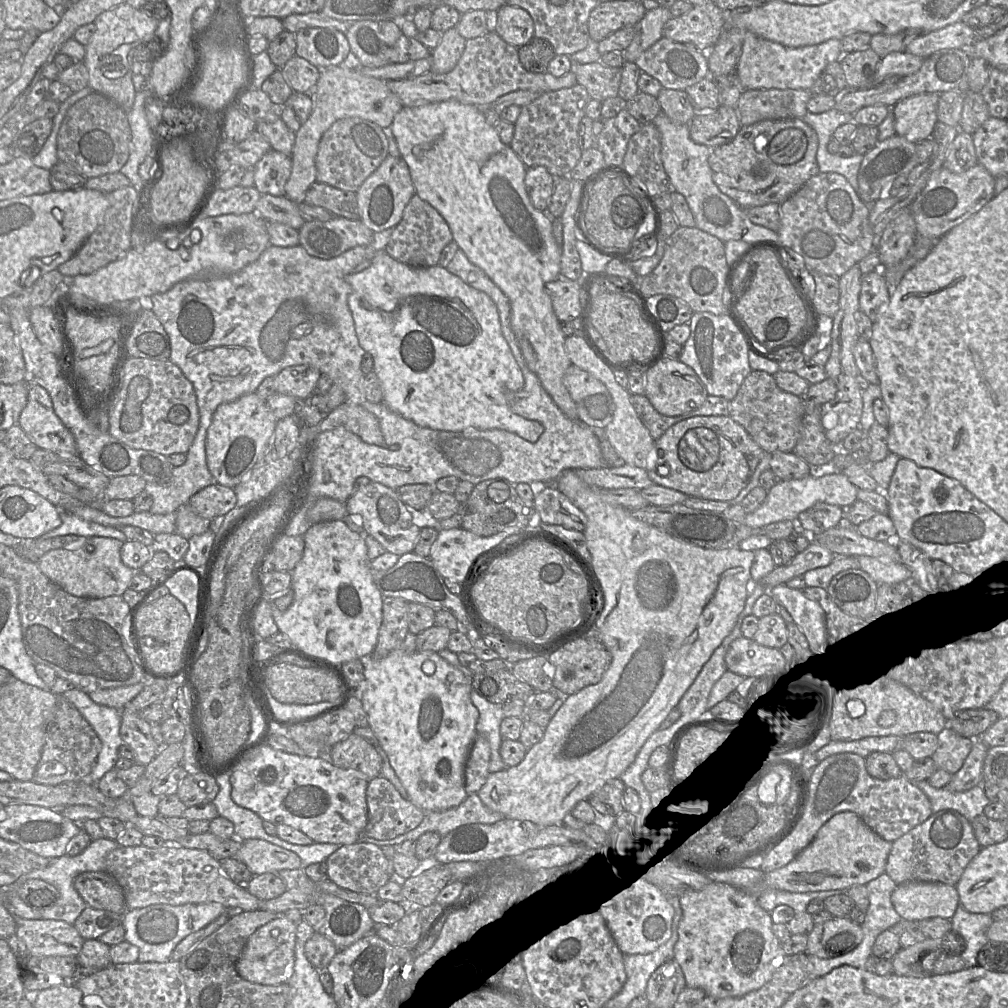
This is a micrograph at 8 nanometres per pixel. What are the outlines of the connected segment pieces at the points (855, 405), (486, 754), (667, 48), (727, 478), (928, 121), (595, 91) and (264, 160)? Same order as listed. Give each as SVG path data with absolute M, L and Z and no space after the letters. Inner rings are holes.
M858 263L839 278L840 300L839 309L833 317L833 327L830 333L831 355L824 366L828 378L837 386L837 393L829 402L821 406L821 423L827 439L836 446L841 446L843 440L855 429L860 428L863 410L863 390L857 382L859 370L854 359L854 347L859 339L856 313L860 310L859 296L863 274Z
M477 734L471 747L464 770L464 783L467 795L478 793L486 783L489 772L491 748L488 739Z
M663 36L643 52L635 64L657 79L663 88L685 90L709 76L705 53Z
M695 416L680 421L654 441L646 471L654 484L707 500L734 499L767 454L730 416Z
M925 93L908 97L892 107L895 135L912 143L932 136L937 119L937 93Z
M572 61L570 71L592 99L603 102L607 98L618 96L621 68L608 67L600 61L588 64Z
M272 149L255 164L253 171L254 187L261 194L284 196L292 171L292 158Z

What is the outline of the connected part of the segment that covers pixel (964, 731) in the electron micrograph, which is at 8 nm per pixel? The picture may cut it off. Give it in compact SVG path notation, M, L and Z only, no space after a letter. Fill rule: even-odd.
M985 707L959 710L951 718L945 719L944 728L951 729L967 738L976 738L998 718L995 711Z

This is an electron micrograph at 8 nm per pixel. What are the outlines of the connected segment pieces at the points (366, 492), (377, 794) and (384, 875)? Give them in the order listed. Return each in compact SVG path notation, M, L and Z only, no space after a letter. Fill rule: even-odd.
M371 481L353 493L345 504L347 513L359 515L365 531L375 538L386 551L398 556L413 552L421 528L413 523L412 511L400 500L395 490Z
M382 776L369 781L366 789L366 802L368 816L363 835L376 840L390 840L415 829L425 815L425 812L410 800L403 799L394 785Z
M356 842L340 847L326 860L327 877L339 887L362 894L376 894L393 877L393 864L384 855L381 847Z

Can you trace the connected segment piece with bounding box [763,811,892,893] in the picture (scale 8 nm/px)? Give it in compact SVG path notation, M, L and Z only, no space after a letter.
M852 811L834 814L817 832L813 841L785 866L764 874L765 887L795 892L845 891L857 884L866 885L885 872L892 842L873 830Z

